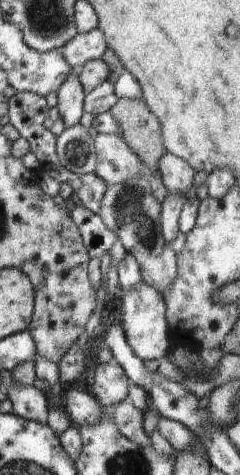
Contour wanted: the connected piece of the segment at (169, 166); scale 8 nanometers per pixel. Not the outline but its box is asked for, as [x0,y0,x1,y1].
[158,152,196,199]

